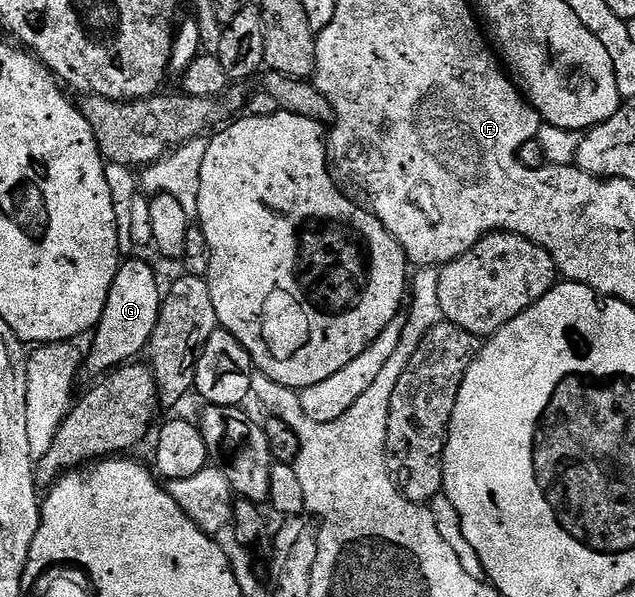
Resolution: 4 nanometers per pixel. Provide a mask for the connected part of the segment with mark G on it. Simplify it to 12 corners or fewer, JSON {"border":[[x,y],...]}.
{"border":[[142,259],[118,268],[84,367],[147,350],[164,295]]}

